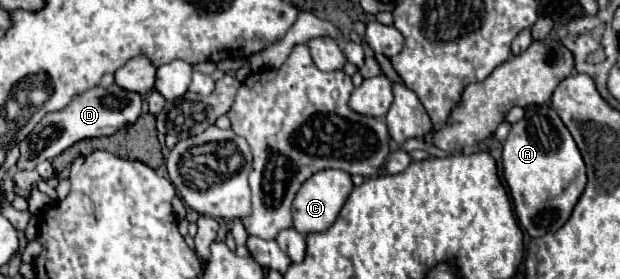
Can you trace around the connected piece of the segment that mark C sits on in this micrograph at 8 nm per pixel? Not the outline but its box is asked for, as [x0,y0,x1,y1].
[293,169,353,235]

